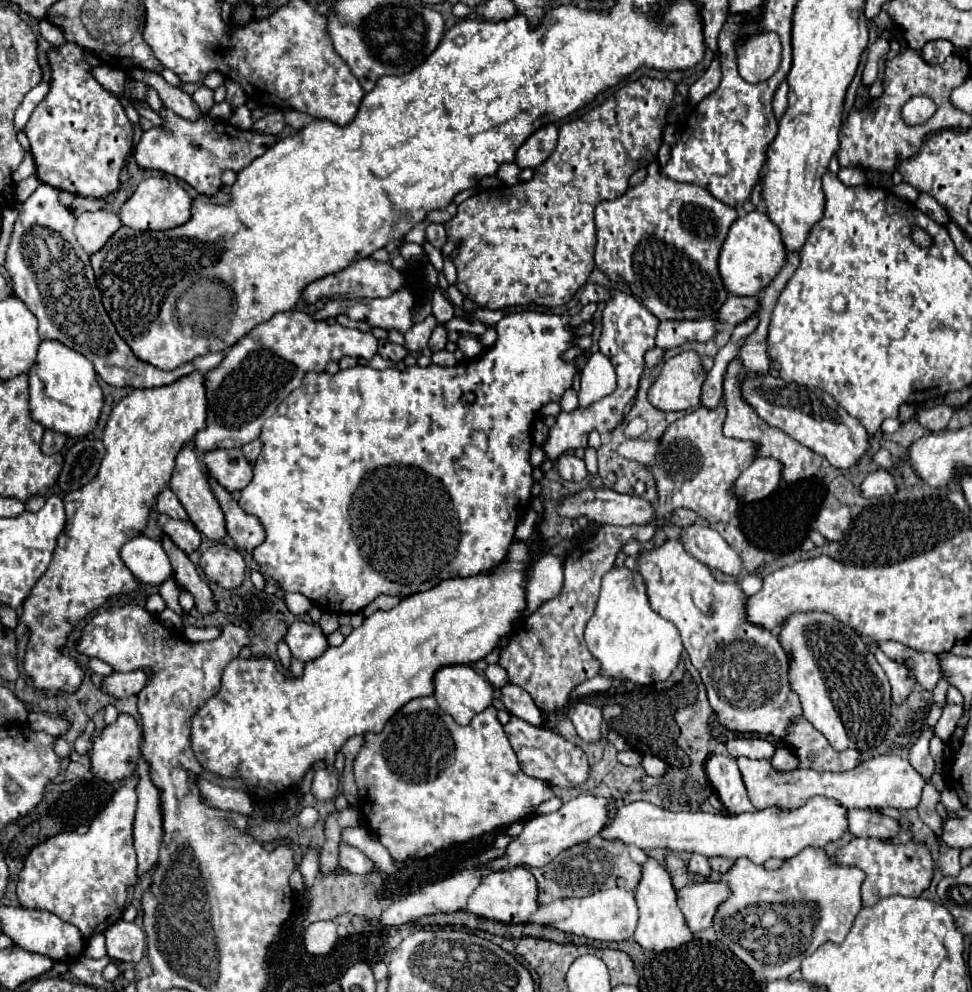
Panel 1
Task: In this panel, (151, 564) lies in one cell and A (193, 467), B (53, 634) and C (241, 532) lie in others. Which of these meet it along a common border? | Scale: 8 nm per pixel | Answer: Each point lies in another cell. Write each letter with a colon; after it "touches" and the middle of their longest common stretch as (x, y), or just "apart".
A: apart
B: touches (123, 560)
C: apart

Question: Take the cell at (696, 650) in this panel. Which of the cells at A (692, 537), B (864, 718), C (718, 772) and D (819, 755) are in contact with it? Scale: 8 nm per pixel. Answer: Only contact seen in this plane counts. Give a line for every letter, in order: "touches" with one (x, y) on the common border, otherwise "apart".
A: touches (693, 556)
B: touches (788, 662)
C: apart
D: touches (787, 727)

